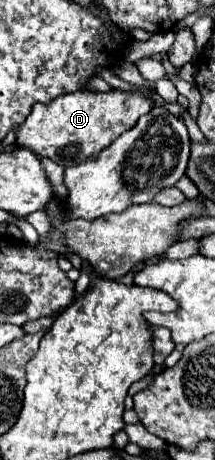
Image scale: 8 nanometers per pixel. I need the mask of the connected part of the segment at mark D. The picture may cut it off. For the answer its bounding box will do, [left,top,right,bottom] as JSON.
[16,87,156,167]

